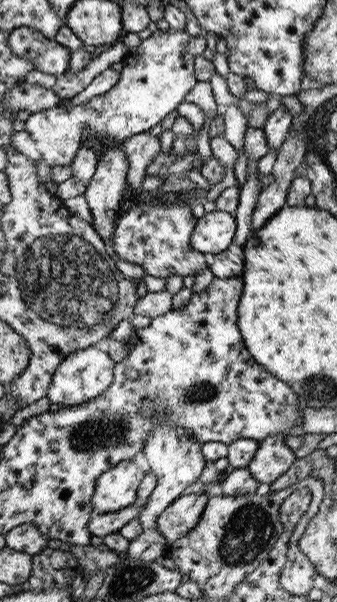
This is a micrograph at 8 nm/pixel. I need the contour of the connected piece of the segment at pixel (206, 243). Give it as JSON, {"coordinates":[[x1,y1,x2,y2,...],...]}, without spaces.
{"coordinates":[[214,210,205,213,197,221,191,235,191,246,196,251,211,257,226,251,234,241,236,233,238,233,238,221,235,217,226,211]]}

